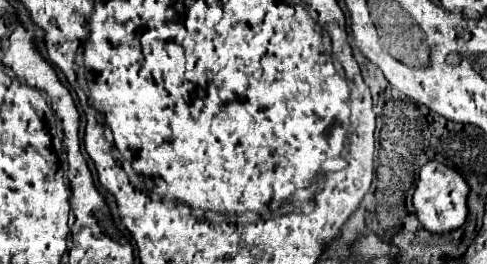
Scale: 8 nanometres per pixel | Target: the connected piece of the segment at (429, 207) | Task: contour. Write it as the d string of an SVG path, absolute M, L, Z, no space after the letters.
M436 160L428 162L420 170L416 192L414 192L414 208L418 220L430 232L448 232L462 226L468 216L468 194L470 194L470 186L460 172L446 168Z

